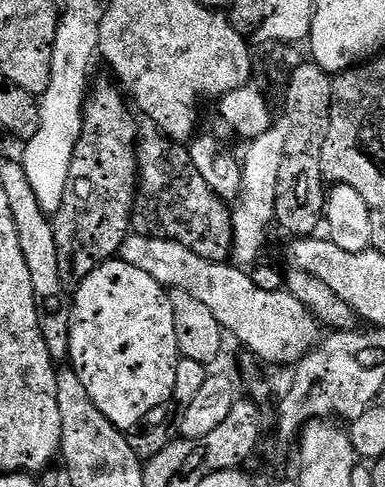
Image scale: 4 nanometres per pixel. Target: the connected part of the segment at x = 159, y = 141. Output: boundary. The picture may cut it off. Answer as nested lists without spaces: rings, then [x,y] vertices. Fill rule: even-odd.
[[[148,127],[138,141],[138,184],[136,205],[132,209],[132,228],[141,237],[166,239],[190,247],[194,255],[202,255],[207,261],[227,262],[232,255],[232,209],[202,179],[191,161],[189,150],[179,141],[163,136],[159,129]]]

